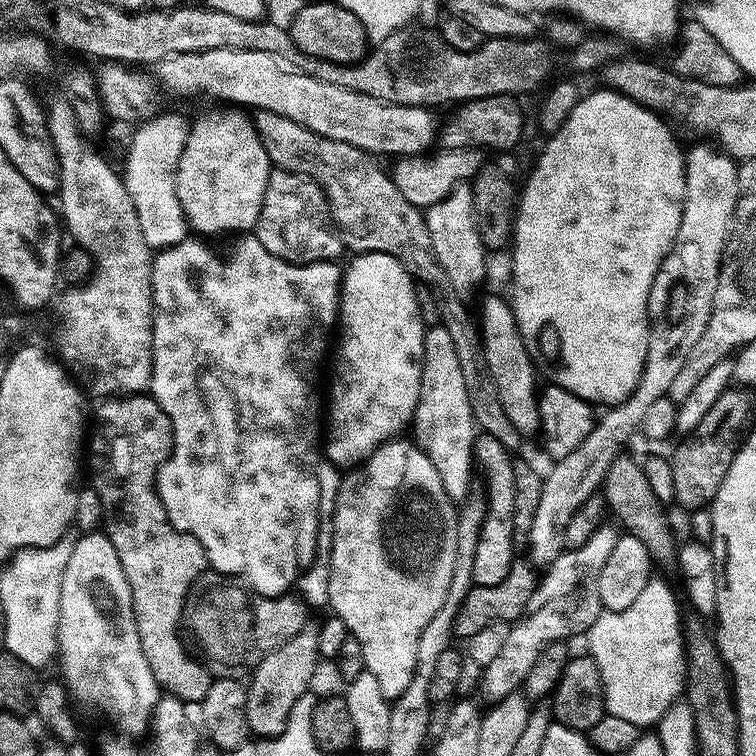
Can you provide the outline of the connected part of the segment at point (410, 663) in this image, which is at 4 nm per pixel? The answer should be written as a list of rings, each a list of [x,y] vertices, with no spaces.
[[[393,438],[383,444],[376,453],[368,457],[363,464],[351,469],[348,476],[340,484],[336,492],[336,505],[332,508],[332,546],[328,553],[328,601],[327,607],[348,628],[351,636],[362,646],[364,666],[367,672],[378,678],[378,687],[389,702],[396,700],[410,686],[410,678],[414,678],[414,670],[418,662],[418,638],[422,638],[422,630],[426,630],[426,622],[438,614],[442,602],[446,598],[446,590],[450,590],[450,578],[454,578],[454,562],[456,561],[456,514],[453,501],[446,494],[442,480],[434,464],[426,458],[426,454],[411,439]]]

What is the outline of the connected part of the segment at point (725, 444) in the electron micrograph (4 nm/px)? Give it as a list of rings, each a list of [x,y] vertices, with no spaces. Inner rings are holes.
[[[740,386],[729,387],[710,406],[706,418],[698,422],[693,432],[687,433],[684,440],[676,448],[676,453],[670,456],[674,474],[675,503],[681,504],[687,510],[708,508],[713,498],[718,494],[718,486],[722,486],[722,478],[726,478],[726,470],[730,470],[730,462],[734,458],[738,445],[749,427],[748,419],[752,416],[751,391]]]

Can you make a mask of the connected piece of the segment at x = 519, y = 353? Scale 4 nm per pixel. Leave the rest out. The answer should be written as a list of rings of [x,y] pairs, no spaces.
[[[488,296],[481,302],[478,335],[484,366],[494,382],[494,390],[498,392],[498,402],[502,404],[506,418],[510,418],[514,430],[519,432],[521,437],[535,437],[540,431],[540,406],[538,387],[536,388],[538,369],[532,363],[532,356],[526,350],[524,340],[520,336],[512,305],[505,297],[503,300],[500,296]]]

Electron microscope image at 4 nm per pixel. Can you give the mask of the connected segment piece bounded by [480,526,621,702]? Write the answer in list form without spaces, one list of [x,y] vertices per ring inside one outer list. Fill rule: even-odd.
[[[597,526],[590,538],[582,542],[582,546],[561,552],[553,564],[543,569],[528,603],[528,611],[509,627],[506,642],[502,642],[502,650],[498,650],[498,655],[489,664],[483,665],[480,692],[488,702],[521,691],[526,674],[530,674],[530,669],[542,652],[551,644],[567,641],[567,636],[587,633],[588,627],[599,618],[602,605],[598,594],[598,578],[602,574],[602,566],[606,566],[606,558],[610,558],[610,553],[621,538],[621,533],[613,528]]]

